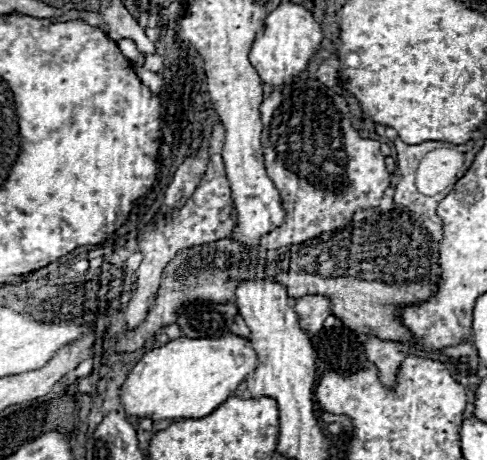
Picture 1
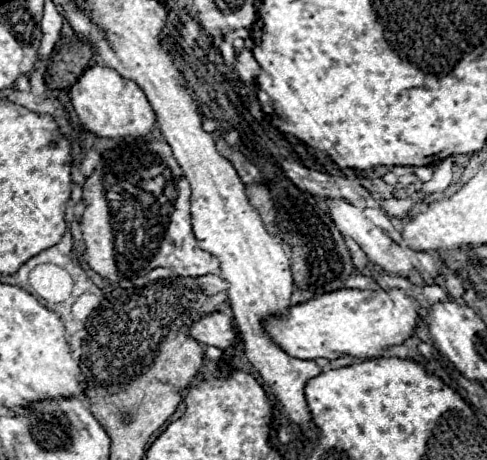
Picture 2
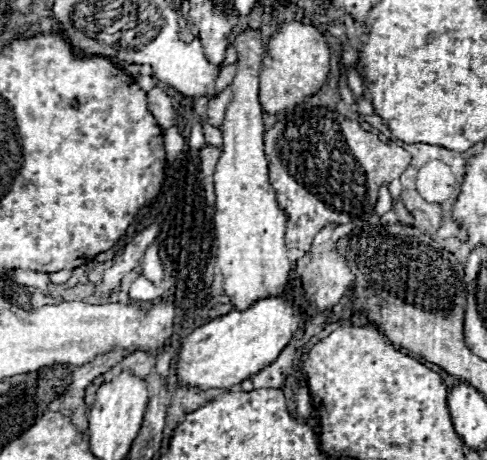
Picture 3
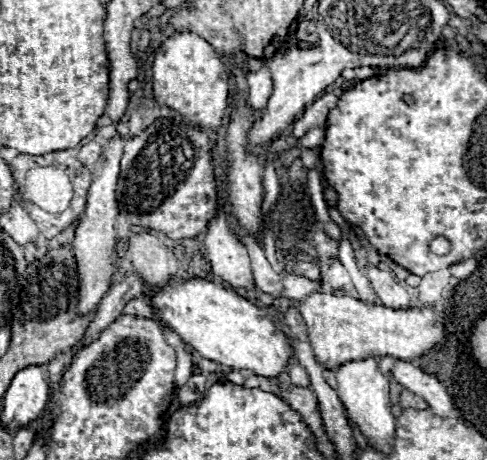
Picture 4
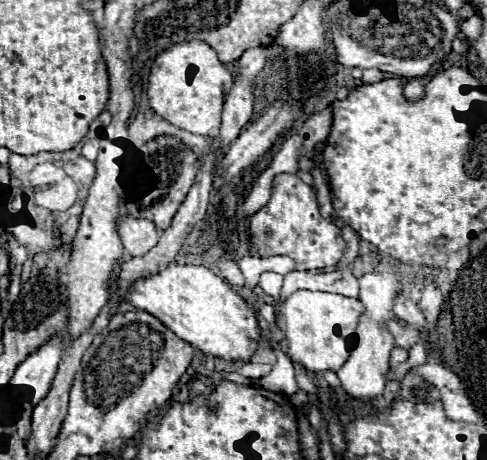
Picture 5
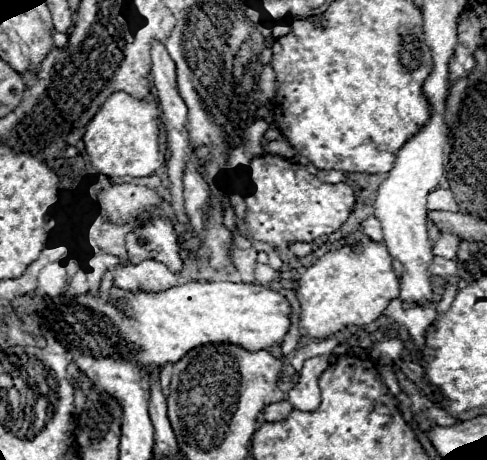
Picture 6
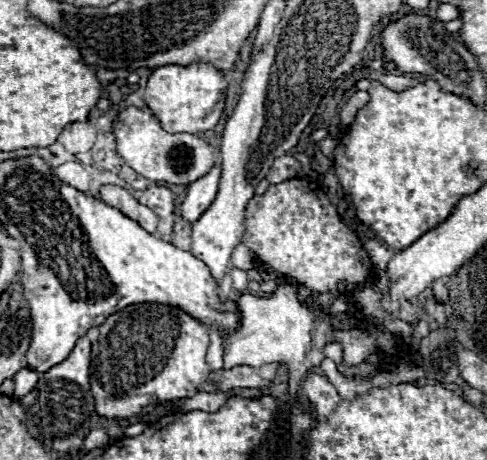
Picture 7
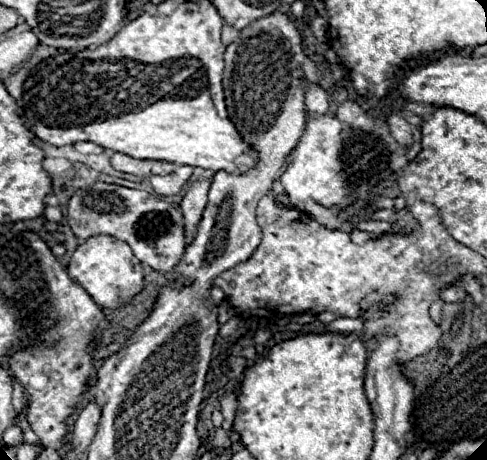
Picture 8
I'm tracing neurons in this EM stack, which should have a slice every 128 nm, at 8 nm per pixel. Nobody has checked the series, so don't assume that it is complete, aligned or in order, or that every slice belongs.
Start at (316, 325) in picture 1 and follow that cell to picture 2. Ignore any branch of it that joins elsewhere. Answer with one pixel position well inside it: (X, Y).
(216, 330)

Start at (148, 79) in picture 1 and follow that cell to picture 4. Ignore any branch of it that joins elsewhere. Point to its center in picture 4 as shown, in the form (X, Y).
(315, 117)

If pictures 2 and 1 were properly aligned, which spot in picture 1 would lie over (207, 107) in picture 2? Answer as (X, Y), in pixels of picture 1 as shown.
(209, 106)

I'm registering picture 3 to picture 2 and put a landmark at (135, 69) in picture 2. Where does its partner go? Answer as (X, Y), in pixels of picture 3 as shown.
(250, 36)

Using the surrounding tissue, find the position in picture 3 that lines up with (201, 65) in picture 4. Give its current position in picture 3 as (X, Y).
(285, 65)

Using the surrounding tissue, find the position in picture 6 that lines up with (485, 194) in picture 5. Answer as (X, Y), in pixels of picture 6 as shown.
(433, 77)

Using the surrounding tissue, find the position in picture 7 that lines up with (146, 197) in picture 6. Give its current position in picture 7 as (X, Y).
(176, 152)

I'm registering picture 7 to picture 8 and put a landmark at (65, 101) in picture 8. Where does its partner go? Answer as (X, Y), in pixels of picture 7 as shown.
(29, 186)

